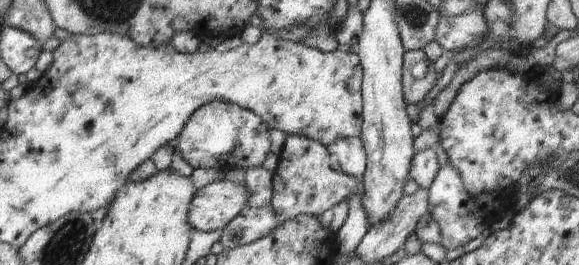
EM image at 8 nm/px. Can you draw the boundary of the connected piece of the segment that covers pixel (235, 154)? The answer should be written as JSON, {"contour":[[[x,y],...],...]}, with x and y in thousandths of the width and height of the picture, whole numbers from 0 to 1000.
{"contour":[[[373,377],[344,404],[309,502],[307,547],[311,592],[335,638],[356,630],[394,645],[396,634],[453,626],[466,577],[465,472],[437,419],[418,411],[411,396]]]}

